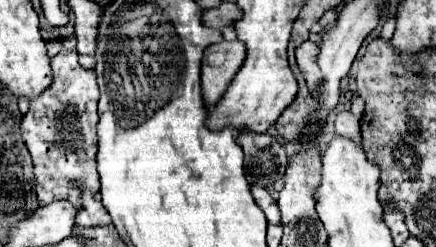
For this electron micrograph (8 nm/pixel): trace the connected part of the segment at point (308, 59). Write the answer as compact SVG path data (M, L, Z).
M305 41L297 47L297 65L307 81L309 91L317 89L317 81L321 81L321 71L317 69L317 45L311 41Z

